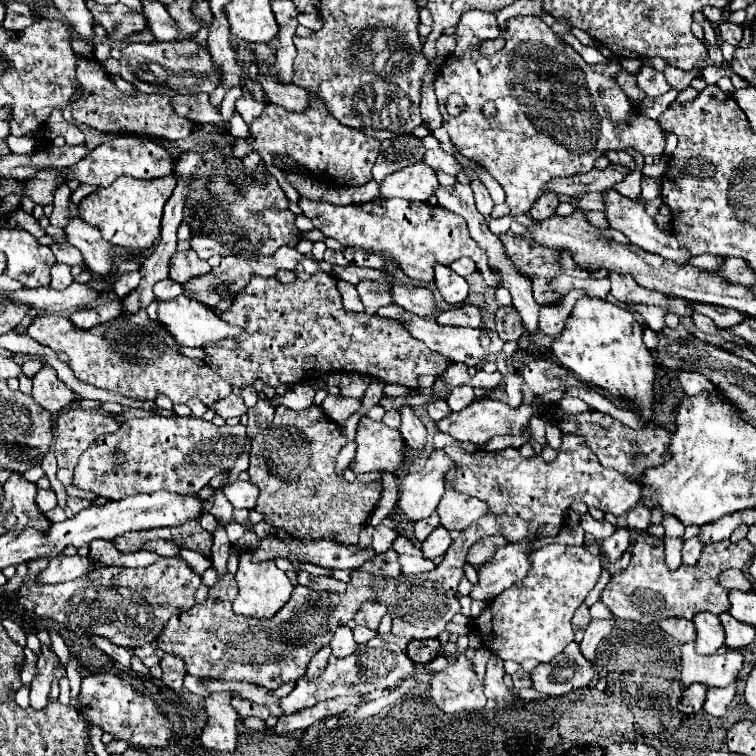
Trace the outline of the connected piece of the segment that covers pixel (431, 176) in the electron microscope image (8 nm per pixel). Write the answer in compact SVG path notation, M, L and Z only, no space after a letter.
M425 162L413 164L387 176L381 182L381 198L403 198L409 202L427 202L439 186L437 174Z

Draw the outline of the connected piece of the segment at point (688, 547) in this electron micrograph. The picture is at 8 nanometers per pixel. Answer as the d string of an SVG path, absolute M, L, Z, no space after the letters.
M699 538L687 540L683 546L683 564L697 564L701 548L703 548L703 544L699 542Z

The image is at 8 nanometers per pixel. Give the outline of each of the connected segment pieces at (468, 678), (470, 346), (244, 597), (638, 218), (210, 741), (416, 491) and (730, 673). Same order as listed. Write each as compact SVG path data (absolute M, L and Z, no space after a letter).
M461 652L459 658L445 670L433 676L429 698L449 714L485 708L487 698L483 694L483 684L479 682L473 662L465 656L465 652Z
M391 304L391 306L385 306L385 308L379 308L377 310L379 316L385 316L385 318L395 318L395 320L403 320L405 326L409 328L411 336L419 338L421 342L425 342L429 346L429 350L433 352L441 352L443 356L451 358L453 362L463 362L467 366L477 366L481 364L485 358L489 358L491 354L499 354L503 348L505 342L499 338L499 334L493 330L489 336L491 336L491 346L489 348L481 348L479 344L479 336L481 336L481 330L475 330L475 328L453 328L453 326L441 326L437 324L433 318L421 318L421 316L415 316L411 312L405 312L401 306L397 304Z
M253 552L241 556L235 580L239 584L239 594L233 602L233 612L243 616L253 616L253 618L271 618L289 600L293 590L293 584L289 582L287 574L279 570L273 560L253 562Z
M607 188L605 192L601 192L603 196L603 206L605 206L605 218L609 220L609 226L623 232L631 244L637 244L639 248L647 250L647 252L653 252L653 254L659 254L663 258L669 258L677 264L685 264L689 260L689 252L685 248L679 248L677 240L673 236L667 236L663 234L655 222L647 216L647 212L643 210L643 204L635 202L635 200L629 200L627 196L619 194L615 188Z
M213 692L207 700L205 700L205 710L207 710L207 726L203 728L203 734L201 734L201 744L209 750L215 750L215 752L235 752L237 748L237 718L239 714L233 710L231 706L231 698L229 692Z
M433 450L423 470L401 480L397 502L401 514L417 522L435 512L439 500L443 498L443 478L453 468L457 468L457 464L449 460L445 450Z
M687 642L681 646L681 680L685 686L691 684L705 684L705 686L729 686L737 674L741 672L743 656L739 652L723 652L723 654L711 654L711 656L701 656L695 652L695 642Z

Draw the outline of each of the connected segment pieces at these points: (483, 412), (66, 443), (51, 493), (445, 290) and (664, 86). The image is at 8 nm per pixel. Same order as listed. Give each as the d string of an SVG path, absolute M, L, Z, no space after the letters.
M485 398L481 402L473 402L469 408L461 410L461 412L451 412L447 418L437 422L437 426L441 432L447 432L461 442L473 442L477 446L485 446L493 436L499 436L499 434L503 434L503 436L525 436L525 428L529 426L531 412L533 412L531 406L525 406L525 404L511 408L505 402Z
M71 408L59 414L55 422L55 442L53 452L57 456L59 468L73 470L79 456L97 440L99 434L115 432L119 422L99 410Z
M49 488L49 490L39 490L39 492L37 492L37 506L39 506L43 512L55 508L55 506L57 506L57 494L55 494L55 490L53 490L53 488Z
M435 264L435 286L449 304L463 302L467 298L467 282L445 264Z
M643 64L639 74L637 74L637 86L639 90L643 90L649 98L655 98L655 96L661 96L665 92L669 92L669 84L665 80L665 76L661 72L657 72L653 66L649 64Z

